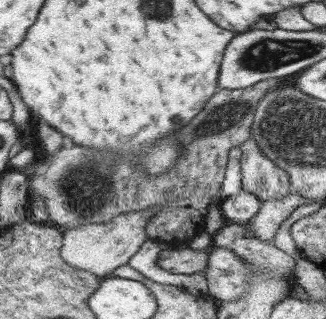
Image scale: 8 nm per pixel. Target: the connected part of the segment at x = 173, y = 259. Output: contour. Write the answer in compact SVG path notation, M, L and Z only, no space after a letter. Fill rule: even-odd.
M173 246L159 252L158 266L172 273L204 273L208 267L208 257L211 250L196 251L196 249Z

